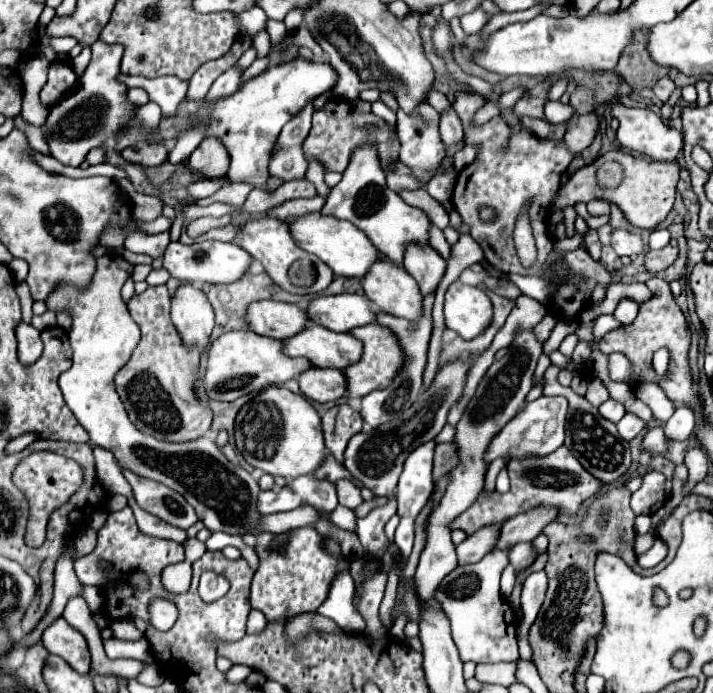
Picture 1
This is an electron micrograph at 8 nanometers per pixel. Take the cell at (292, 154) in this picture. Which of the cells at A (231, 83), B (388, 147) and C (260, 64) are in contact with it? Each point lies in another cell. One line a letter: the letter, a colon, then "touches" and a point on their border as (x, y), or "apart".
A: apart
B: touches (306, 136)
C: apart

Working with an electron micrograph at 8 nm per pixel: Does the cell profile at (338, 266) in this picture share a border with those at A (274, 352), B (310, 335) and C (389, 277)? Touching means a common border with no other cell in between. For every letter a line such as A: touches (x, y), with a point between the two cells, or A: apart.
A: apart
B: apart
C: touches (369, 266)

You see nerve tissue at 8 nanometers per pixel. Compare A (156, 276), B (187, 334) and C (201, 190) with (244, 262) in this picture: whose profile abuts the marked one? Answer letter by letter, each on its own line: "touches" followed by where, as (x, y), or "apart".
A: touches (167, 270)
B: touches (194, 284)
C: apart

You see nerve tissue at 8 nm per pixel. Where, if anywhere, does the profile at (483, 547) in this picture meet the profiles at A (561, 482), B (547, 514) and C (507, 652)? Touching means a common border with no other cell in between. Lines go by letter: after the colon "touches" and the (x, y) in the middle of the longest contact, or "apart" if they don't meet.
A: touches (484, 526)
B: touches (499, 535)
C: touches (479, 559)

